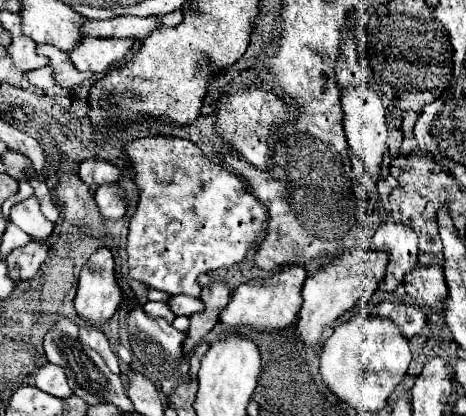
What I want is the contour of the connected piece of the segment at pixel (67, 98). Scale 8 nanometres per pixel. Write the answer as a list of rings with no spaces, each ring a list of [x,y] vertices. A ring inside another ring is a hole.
[[[40,67],[32,73],[26,73],[28,75],[28,81],[40,89],[46,91],[46,95],[50,95],[52,99],[56,99],[58,103],[62,103],[64,107],[70,107],[74,103],[74,97],[68,89],[60,87],[56,81],[54,81],[54,73],[52,73],[52,67]]]

